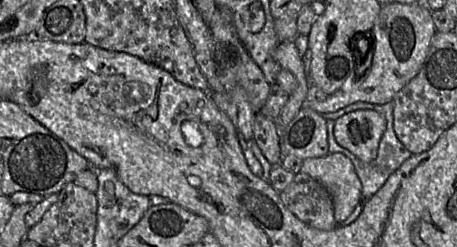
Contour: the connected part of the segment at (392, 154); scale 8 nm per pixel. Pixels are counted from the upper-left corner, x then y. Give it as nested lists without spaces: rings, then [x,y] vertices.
[[[392,101],[387,104],[355,102],[349,106],[339,109],[338,111],[327,113],[327,114],[321,114],[325,117],[325,119],[335,121],[338,118],[350,112],[354,112],[358,110],[374,110],[379,114],[381,114],[386,120],[386,130],[380,140],[377,157],[372,162],[365,163],[361,160],[356,160],[356,158],[353,156],[350,157],[345,153],[343,154],[344,156],[346,156],[352,161],[356,174],[358,175],[361,181],[362,201],[358,204],[358,207],[353,212],[353,214],[350,215],[346,220],[344,220],[340,224],[340,226],[344,226],[355,221],[363,210],[363,204],[367,200],[369,200],[385,184],[385,182],[387,181],[387,179],[392,173],[394,173],[407,159],[409,159],[412,156],[412,153],[398,140],[395,134],[394,128],[393,128],[393,109],[394,109],[394,105]]]

